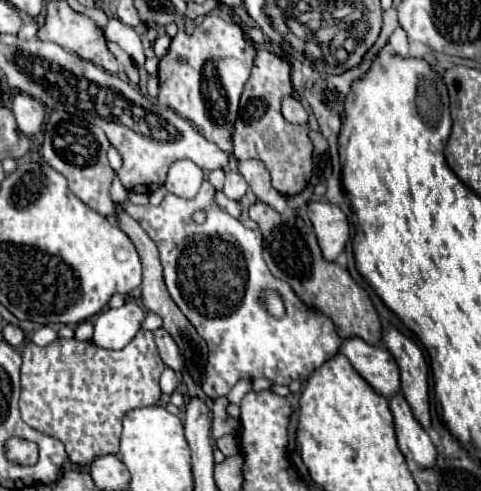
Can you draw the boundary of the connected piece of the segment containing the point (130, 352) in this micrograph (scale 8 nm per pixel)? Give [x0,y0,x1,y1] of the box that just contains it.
[20,330,164,466]

